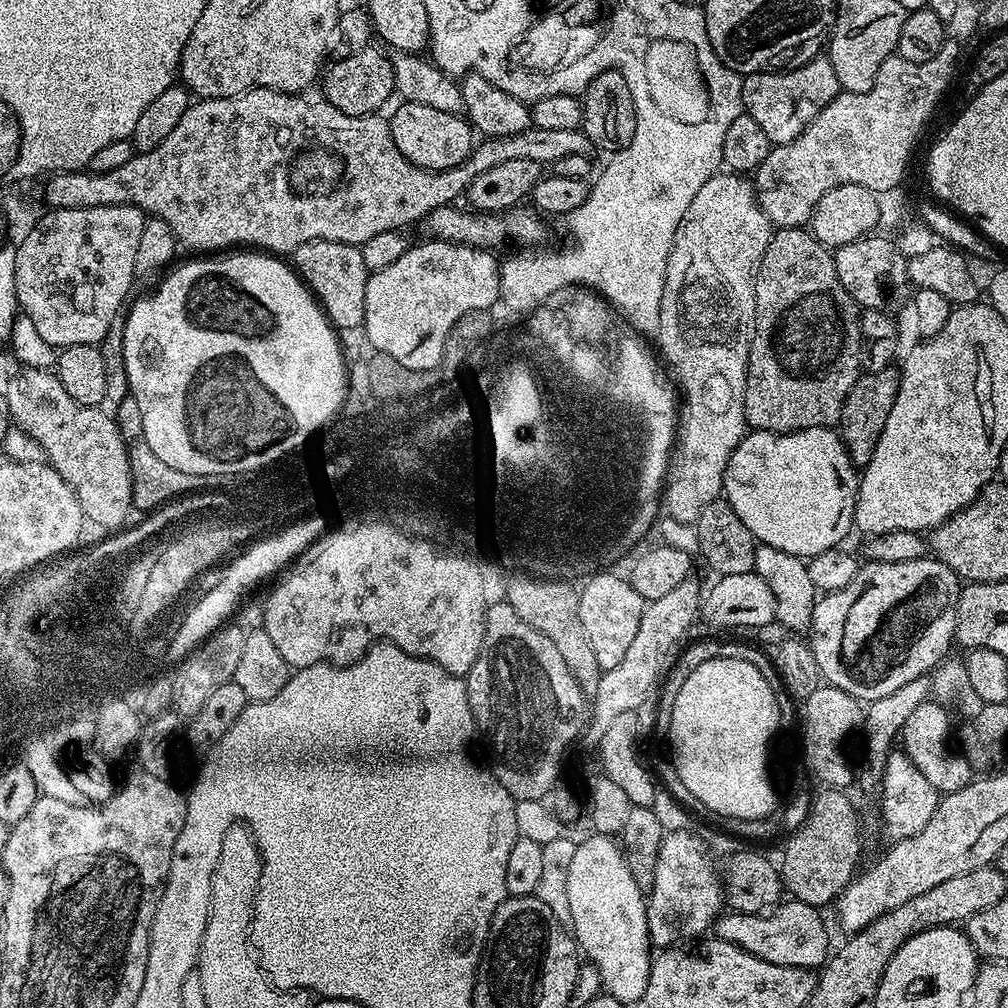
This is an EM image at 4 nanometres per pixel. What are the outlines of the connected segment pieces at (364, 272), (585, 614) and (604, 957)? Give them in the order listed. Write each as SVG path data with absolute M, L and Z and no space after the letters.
M329 240L306 242L290 253L290 264L324 309L324 315L328 317L328 323L333 328L341 330L363 325L370 271L357 245Z
M600 570L583 581L584 588L579 589L580 605L578 614L582 618L582 627L586 629L586 638L590 638L590 646L594 650L594 658L602 670L618 666L626 650L630 650L630 642L634 642L634 634L638 634L638 626L644 617L646 601L634 590L627 579L615 576L615 571Z
M592 834L591 837L586 839L584 842L580 842L574 852L574 857L570 863L570 871L568 873L568 901L570 907L571 916L571 931L573 937L577 943L577 947L581 950L581 953L599 970L601 987L607 992L607 995L618 998L626 1006L633 1005L638 998L642 996L644 990L646 990L646 983L649 981L649 970L651 968L652 943L649 938L649 924L648 924L648 910L647 910L647 899L643 890L643 887L633 878L632 871L629 870L625 855L623 851L616 848L615 842L611 837Z

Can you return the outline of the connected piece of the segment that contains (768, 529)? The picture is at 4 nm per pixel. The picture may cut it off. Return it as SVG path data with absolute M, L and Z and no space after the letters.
M811 428L805 432L785 432L783 434L752 430L745 435L744 441L736 447L730 462L726 466L722 496L723 499L727 500L728 505L732 507L734 514L738 514L738 518L742 518L746 530L750 530L750 534L756 537L760 544L769 544L778 550L786 550L786 554L794 554L801 558L811 558L845 543L843 540L847 538L848 531L853 531L854 528L856 495L859 489L860 476L858 475L857 465L853 464L851 456L848 455L848 450L844 446L844 441L840 439L832 428Z

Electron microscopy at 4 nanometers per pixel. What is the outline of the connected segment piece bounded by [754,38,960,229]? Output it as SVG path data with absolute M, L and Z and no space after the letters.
M952 38L945 39L942 50L930 58L930 62L910 62L899 54L893 54L882 62L874 86L862 94L841 91L789 144L778 144L769 152L766 162L758 166L754 173L756 201L768 215L777 229L804 228L811 221L814 206L834 186L857 184L866 186L872 192L901 187L905 183L904 171L908 159L916 148L916 139L924 128L924 123L932 116L936 103L944 96L944 91L952 84L959 58L960 44Z

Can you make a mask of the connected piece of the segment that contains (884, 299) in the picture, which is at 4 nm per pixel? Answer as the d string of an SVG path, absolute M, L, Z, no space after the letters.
M869 234L860 240L844 244L835 249L838 282L846 286L850 298L861 309L891 313L909 303L910 281L908 279L908 257L900 252L895 239Z

